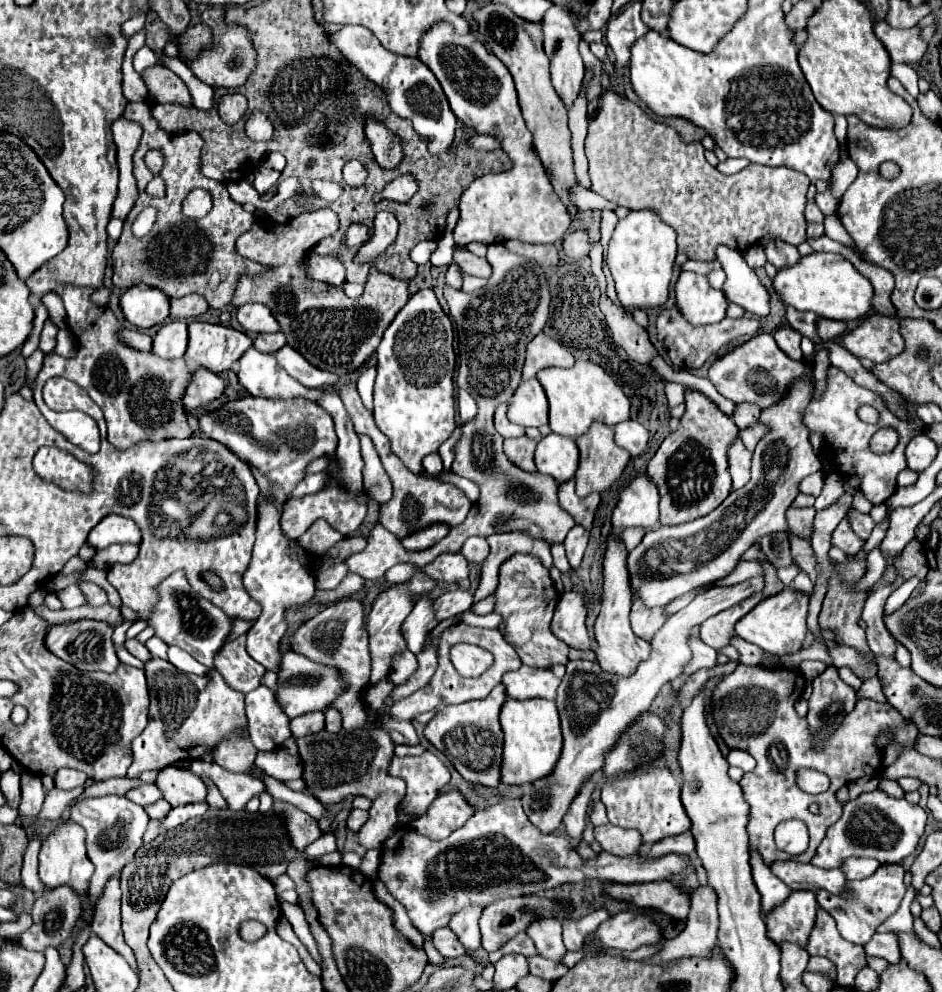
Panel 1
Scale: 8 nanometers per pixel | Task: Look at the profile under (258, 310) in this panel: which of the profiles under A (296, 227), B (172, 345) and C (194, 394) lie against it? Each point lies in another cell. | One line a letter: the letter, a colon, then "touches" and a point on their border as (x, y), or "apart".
A: touches (266, 307)
B: apart
C: apart

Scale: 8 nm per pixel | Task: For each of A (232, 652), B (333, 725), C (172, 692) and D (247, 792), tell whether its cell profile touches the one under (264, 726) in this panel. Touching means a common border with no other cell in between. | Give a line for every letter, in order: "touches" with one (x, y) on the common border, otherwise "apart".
A: touches (252, 690)
B: apart
C: touches (243, 711)
D: apart

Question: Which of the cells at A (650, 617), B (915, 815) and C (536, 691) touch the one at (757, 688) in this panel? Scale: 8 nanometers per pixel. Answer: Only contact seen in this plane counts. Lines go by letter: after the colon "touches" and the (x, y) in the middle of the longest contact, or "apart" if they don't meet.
A: apart
B: touches (825, 833)
C: apart

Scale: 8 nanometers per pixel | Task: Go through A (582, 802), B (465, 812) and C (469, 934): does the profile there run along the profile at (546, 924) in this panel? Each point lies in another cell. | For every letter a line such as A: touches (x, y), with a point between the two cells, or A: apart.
A: apart
B: apart
C: apart

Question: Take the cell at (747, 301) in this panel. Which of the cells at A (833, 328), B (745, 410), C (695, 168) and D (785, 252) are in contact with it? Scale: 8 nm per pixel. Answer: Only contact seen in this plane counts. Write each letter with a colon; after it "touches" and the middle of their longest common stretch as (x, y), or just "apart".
A: apart
B: apart
C: touches (727, 248)
D: apart

